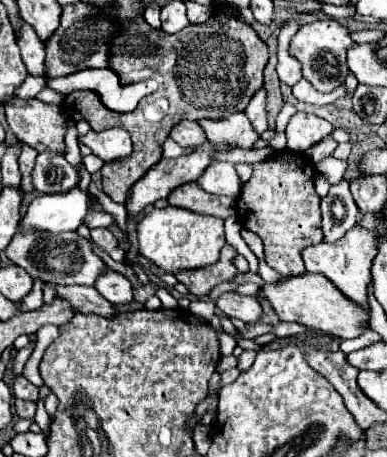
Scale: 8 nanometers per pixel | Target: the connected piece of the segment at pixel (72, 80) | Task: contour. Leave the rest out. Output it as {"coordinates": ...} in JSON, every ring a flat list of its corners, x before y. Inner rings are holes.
{"coordinates":[[83,69,77,73,71,73,63,79,53,79,47,81,47,87,69,95,73,91,95,91,101,97,101,103,117,113,127,113,133,111,145,95,153,93,155,89,139,89,137,83,123,85,119,77,111,69]]}

